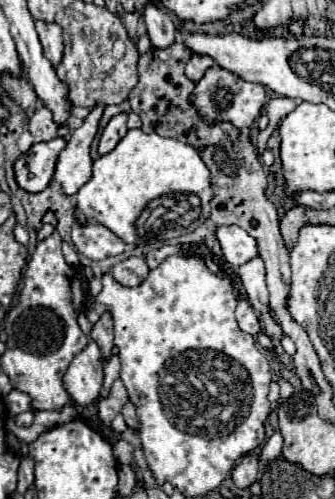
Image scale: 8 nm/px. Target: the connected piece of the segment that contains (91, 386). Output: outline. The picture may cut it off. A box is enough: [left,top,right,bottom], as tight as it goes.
[63,342,103,406]

